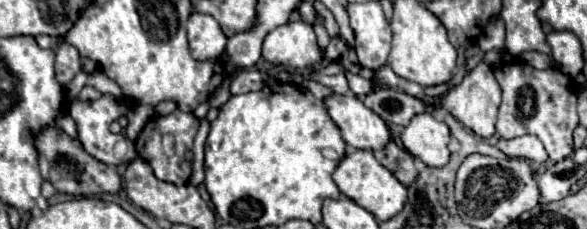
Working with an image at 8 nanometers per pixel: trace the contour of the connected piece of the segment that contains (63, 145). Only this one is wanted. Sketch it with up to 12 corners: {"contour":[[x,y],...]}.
{"contour":[[58,128],[36,136],[38,168],[58,192],[118,194],[122,180]]}

